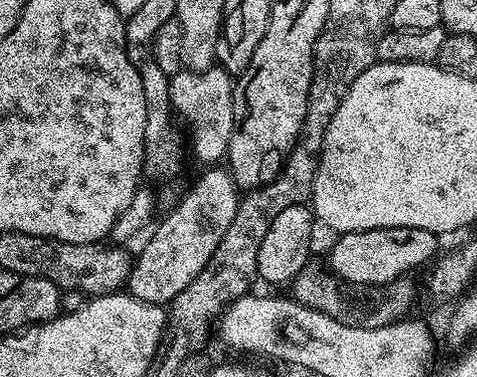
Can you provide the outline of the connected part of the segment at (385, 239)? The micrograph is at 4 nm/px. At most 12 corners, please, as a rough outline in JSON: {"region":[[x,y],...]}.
{"region":[[345,231],[327,266],[337,280],[383,289],[431,264],[433,231]]}

